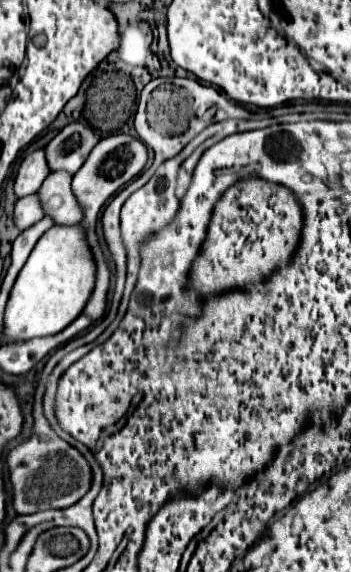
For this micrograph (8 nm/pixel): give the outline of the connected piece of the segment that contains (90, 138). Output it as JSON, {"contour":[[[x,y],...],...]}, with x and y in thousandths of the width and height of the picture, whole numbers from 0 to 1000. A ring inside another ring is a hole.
{"contour":[[[205,213],[177,224],[125,259],[142,297],[217,304],[285,241],[239,217]]]}

